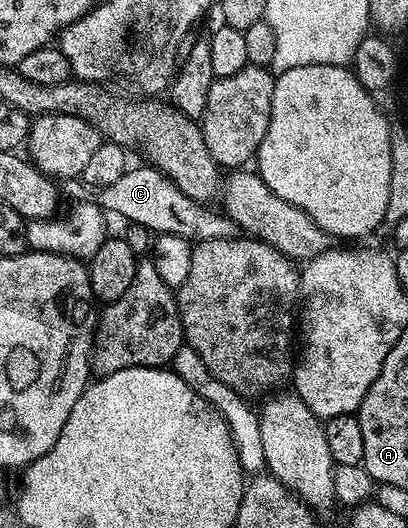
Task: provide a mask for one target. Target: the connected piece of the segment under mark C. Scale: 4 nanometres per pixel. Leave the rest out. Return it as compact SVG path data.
M148 165L130 166L115 183L104 186L98 193L98 206L113 212L130 224L144 226L154 234L173 234L192 242L213 239L236 240L241 233L239 225L221 211L213 211L204 202L195 201L159 169Z

